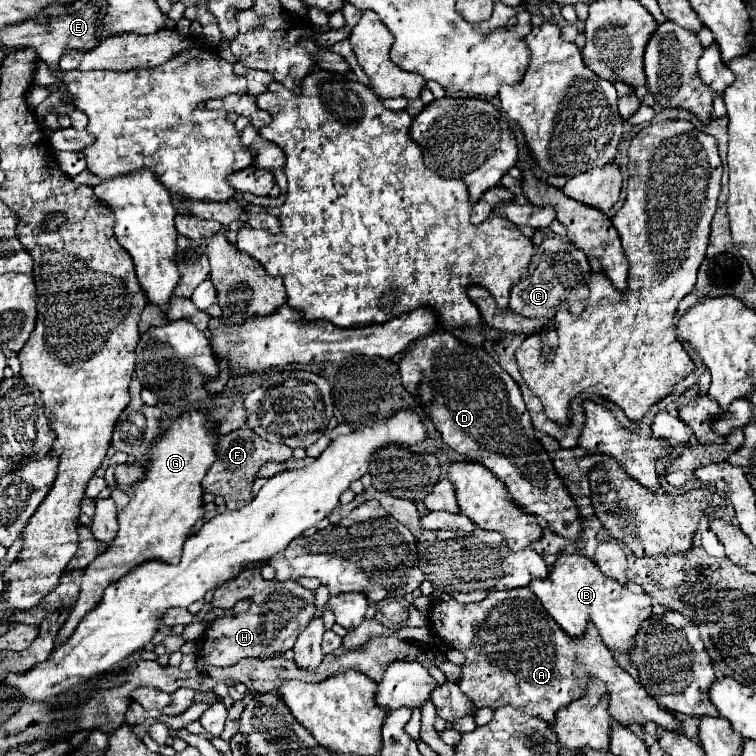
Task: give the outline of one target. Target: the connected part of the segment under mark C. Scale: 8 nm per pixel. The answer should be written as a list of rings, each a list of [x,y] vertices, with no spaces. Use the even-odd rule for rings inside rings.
[[[545,238],[541,246],[537,246],[537,252],[533,256],[529,276],[515,284],[511,290],[511,304],[509,308],[525,318],[547,318],[551,320],[557,310],[567,304],[571,314],[579,316],[585,308],[585,302],[589,298],[589,276],[591,276],[591,266],[587,256],[577,250],[569,240],[561,238]],[[563,268],[567,268],[567,276],[563,276]]]

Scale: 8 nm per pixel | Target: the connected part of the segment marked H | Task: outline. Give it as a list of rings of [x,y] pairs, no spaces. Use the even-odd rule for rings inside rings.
[[[247,568],[247,570],[243,570],[243,572],[239,574],[239,576],[235,576],[235,580],[231,580],[231,582],[227,582],[227,584],[223,586],[223,588],[217,588],[217,590],[215,590],[215,594],[213,594],[213,600],[211,600],[211,604],[213,604],[215,608],[231,608],[232,609],[235,606],[235,604],[239,602],[239,600],[249,600],[249,602],[251,602],[251,606],[249,606],[249,610],[247,610],[247,612],[243,612],[243,614],[239,614],[239,616],[237,614],[231,613],[231,616],[227,614],[227,616],[223,616],[223,618],[217,618],[217,620],[215,620],[215,622],[213,622],[213,624],[211,624],[211,626],[209,626],[207,630],[205,630],[205,636],[203,636],[203,644],[201,644],[201,648],[199,648],[198,661],[200,656],[202,657],[201,661],[203,661],[204,665],[216,666],[216,667],[228,667],[228,666],[233,666],[233,664],[237,664],[237,662],[239,662],[239,660],[243,660],[243,658],[273,658],[273,656],[281,656],[283,652],[287,652],[287,650],[291,650],[291,648],[295,646],[295,640],[297,640],[297,636],[299,636],[299,632],[303,632],[303,628],[305,628],[305,626],[307,626],[307,624],[311,622],[311,618],[313,618],[313,614],[315,614],[315,610],[317,610],[317,608],[313,606],[313,598],[315,598],[315,596],[313,596],[313,590],[305,590],[305,588],[299,585],[296,581],[287,580],[287,581],[280,582],[275,579],[263,580],[263,578],[261,578],[261,574],[259,574],[259,568]]]

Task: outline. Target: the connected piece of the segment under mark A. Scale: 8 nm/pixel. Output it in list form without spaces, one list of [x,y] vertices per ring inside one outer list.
[[[529,588],[491,592],[479,604],[461,604],[453,598],[437,602],[431,610],[429,626],[451,648],[465,654],[467,660],[461,666],[459,688],[473,700],[475,708],[489,706],[497,710],[511,704],[551,724],[557,710],[587,692],[589,678],[599,678],[611,696],[609,712],[617,724],[645,726],[653,722],[661,728],[681,732],[679,720],[615,662],[593,624],[589,624],[585,636],[569,638]]]

